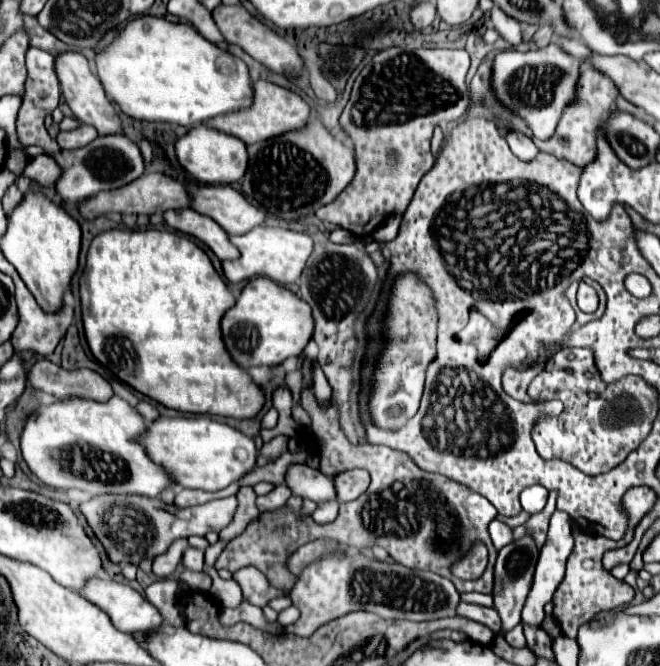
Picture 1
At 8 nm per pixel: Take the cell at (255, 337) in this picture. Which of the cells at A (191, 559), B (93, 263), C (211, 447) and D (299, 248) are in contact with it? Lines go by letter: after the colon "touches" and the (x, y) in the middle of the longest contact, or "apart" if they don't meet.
A: apart
B: touches (223, 341)
C: apart
D: touches (269, 278)

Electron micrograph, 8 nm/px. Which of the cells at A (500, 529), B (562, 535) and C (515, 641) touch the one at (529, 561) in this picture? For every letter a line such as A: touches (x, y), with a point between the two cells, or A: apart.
A: touches (506, 545)
B: touches (531, 584)
C: touches (511, 629)

